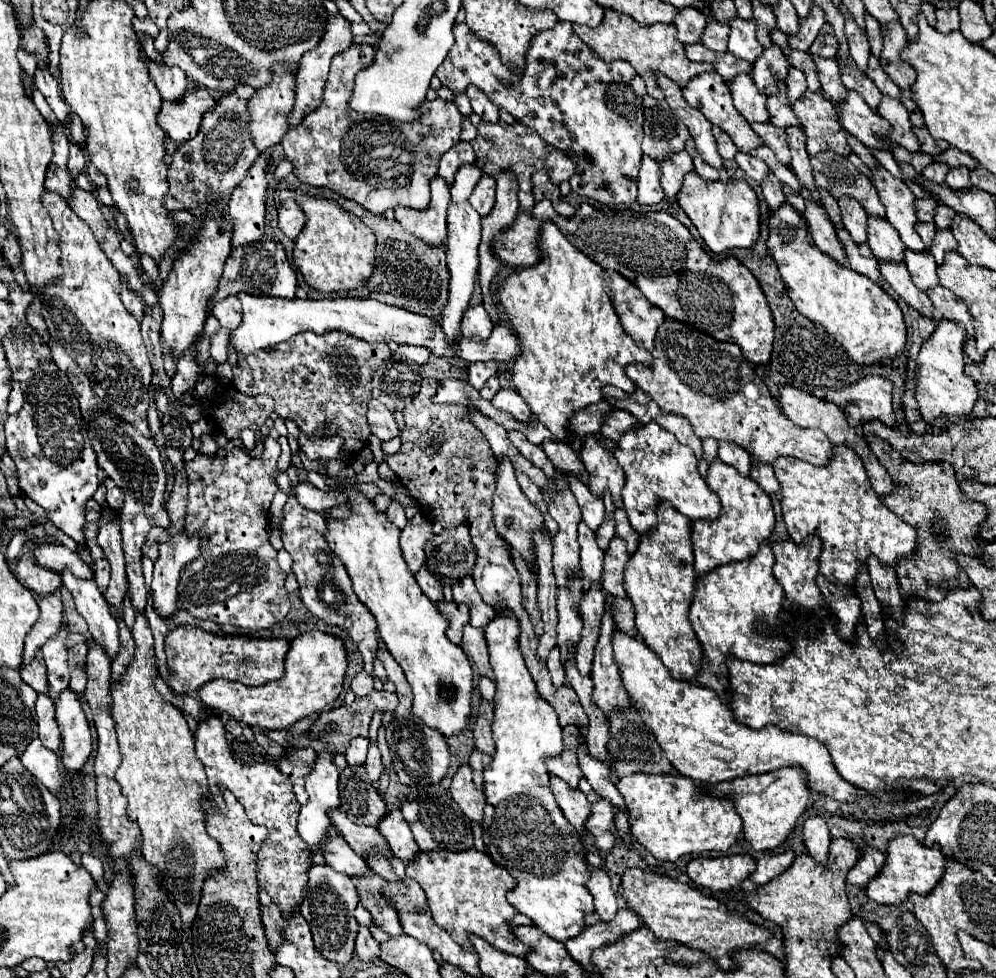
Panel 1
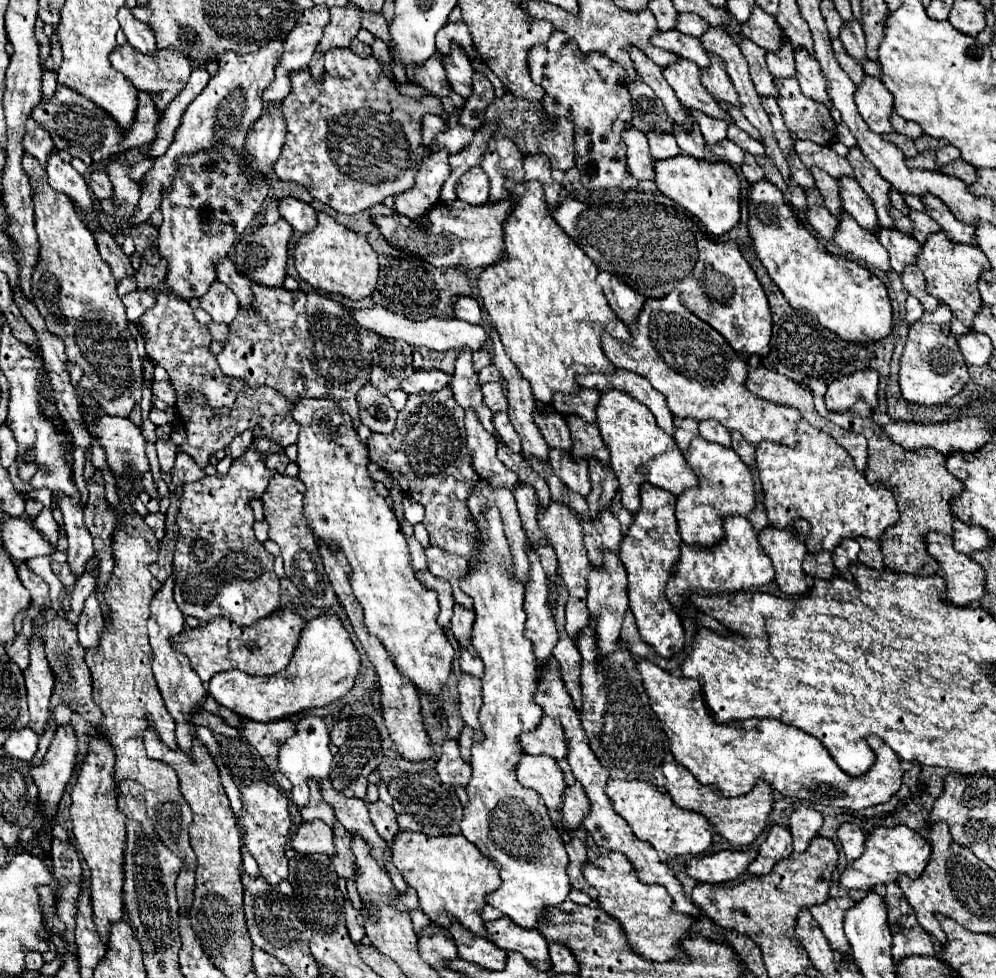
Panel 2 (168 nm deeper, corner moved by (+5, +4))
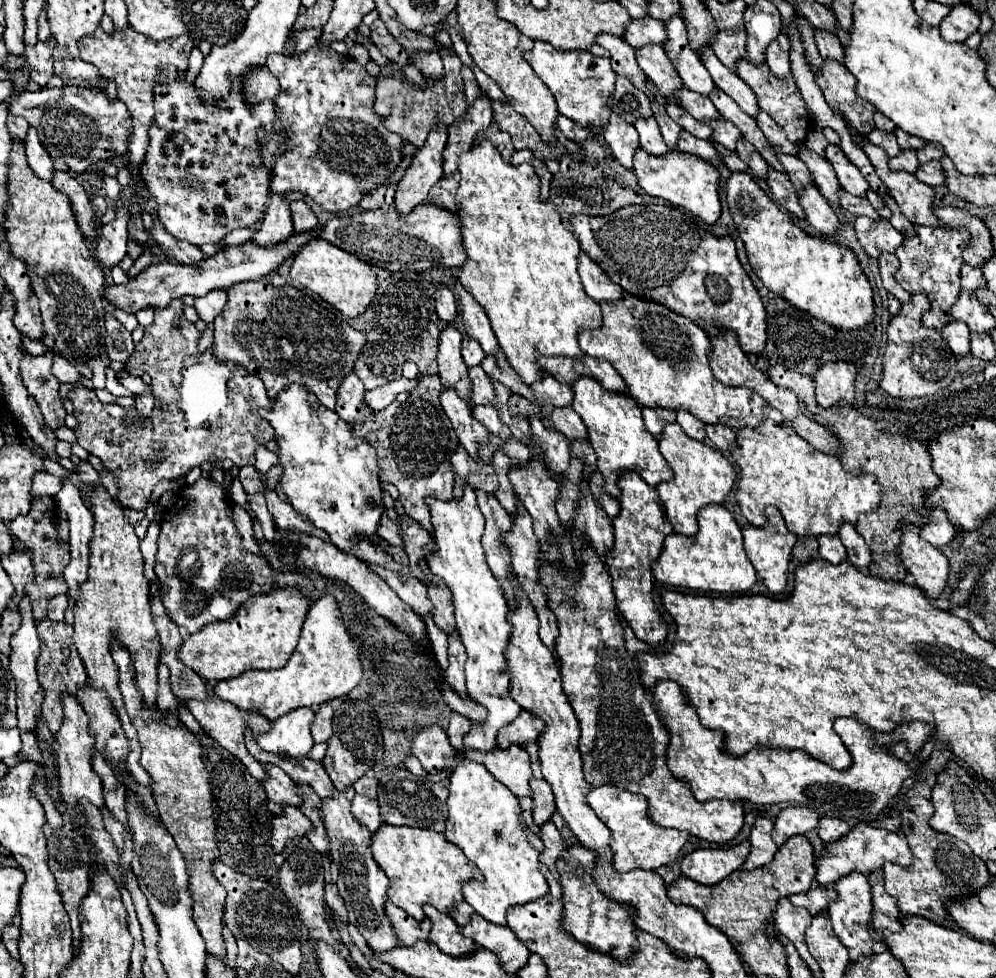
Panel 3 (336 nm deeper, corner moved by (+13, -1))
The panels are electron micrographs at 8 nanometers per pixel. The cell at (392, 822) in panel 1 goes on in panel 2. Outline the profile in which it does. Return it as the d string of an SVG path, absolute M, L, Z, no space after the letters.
M376 802L376 804L368 804L368 812L370 812L370 818L378 830L378 834L388 842L392 844L396 834L400 832L398 828L398 822L396 822L396 812L392 806L386 806L384 802Z

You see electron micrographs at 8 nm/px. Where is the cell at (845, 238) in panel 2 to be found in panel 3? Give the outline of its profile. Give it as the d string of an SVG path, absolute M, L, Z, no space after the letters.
M806 185L802 193L798 193L798 201L804 209L806 221L820 233L828 235L840 227L840 221L834 213L834 209L824 201L822 193L814 185Z

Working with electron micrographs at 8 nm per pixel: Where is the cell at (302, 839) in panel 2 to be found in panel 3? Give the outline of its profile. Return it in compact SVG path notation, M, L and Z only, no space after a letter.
M284 805L282 815L272 817L272 831L270 831L270 845L274 851L282 849L286 839L302 837L306 831L312 829L312 823L308 817L302 815L300 809L292 809L290 805Z

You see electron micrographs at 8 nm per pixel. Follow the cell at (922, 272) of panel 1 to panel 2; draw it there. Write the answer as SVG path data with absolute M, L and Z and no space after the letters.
M880 228L878 230L878 240L888 250L890 266L898 274L904 272L904 268L908 264L916 264L920 252L922 252L920 242L914 236L910 236L910 234L902 234L900 230Z

